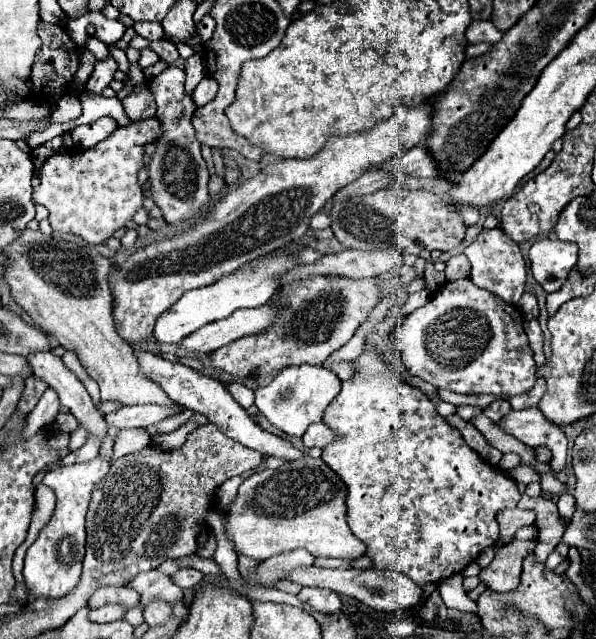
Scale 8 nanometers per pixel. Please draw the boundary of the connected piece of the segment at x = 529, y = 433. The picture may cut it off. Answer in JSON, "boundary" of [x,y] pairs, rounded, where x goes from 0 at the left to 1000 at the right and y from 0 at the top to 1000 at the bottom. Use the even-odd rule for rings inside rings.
{"boundary":[[[888,637],[874,643],[854,643],[837,662],[847,678],[861,681],[874,693],[888,700],[918,696],[928,709],[924,728],[931,737],[948,734],[948,703],[951,703],[951,684],[941,668],[918,659],[904,640]]]}

